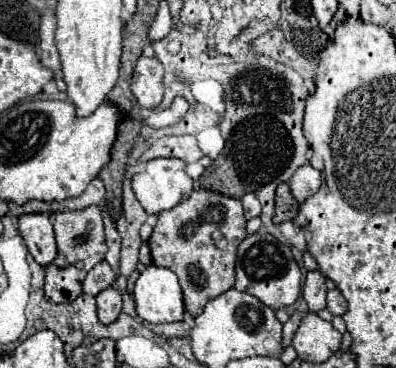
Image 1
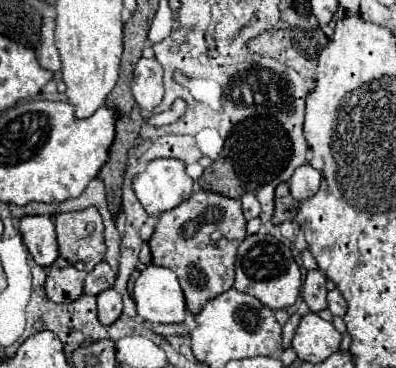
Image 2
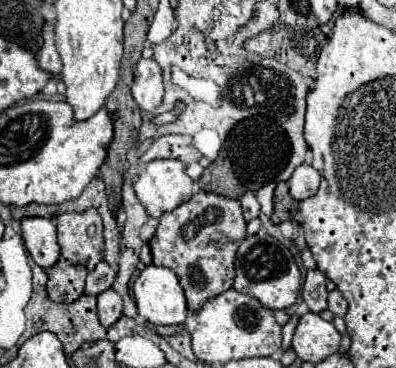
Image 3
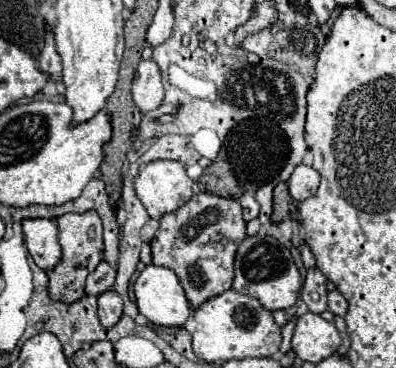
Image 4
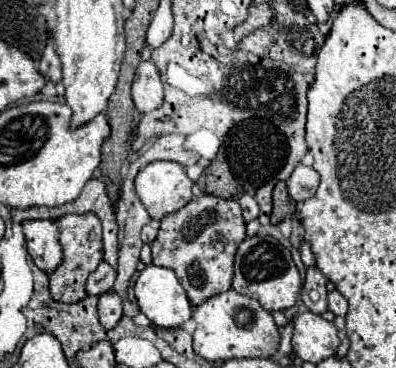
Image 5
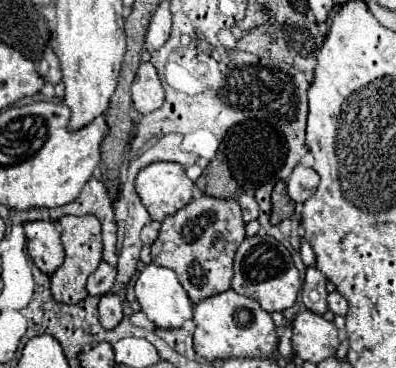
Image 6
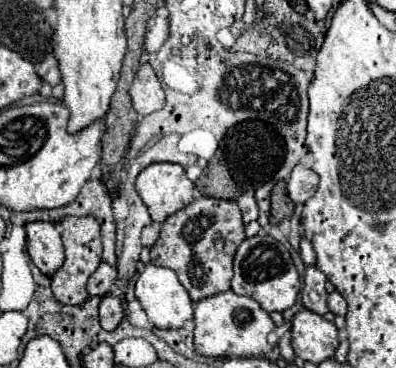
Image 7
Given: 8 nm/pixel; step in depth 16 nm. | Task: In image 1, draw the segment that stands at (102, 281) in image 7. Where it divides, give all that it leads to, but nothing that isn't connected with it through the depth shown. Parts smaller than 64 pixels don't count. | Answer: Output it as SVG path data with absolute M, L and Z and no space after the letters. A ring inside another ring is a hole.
M102 260L102 262L98 262L98 264L86 274L86 278L84 278L84 282L82 282L82 292L96 296L96 294L102 292L104 288L112 286L114 280L116 280L116 274L112 272L110 264L108 264L106 260Z

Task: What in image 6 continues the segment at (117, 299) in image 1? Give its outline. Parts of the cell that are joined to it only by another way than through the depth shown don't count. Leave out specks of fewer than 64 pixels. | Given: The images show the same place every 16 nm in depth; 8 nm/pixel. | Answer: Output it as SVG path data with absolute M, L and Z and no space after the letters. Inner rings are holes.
M108 292L104 296L100 296L98 302L98 314L100 314L100 324L106 330L112 330L118 326L118 322L122 320L122 298L114 292Z

